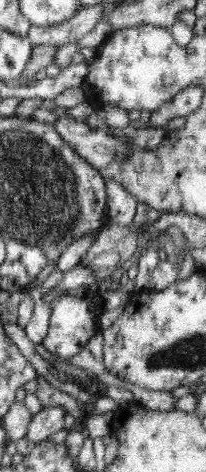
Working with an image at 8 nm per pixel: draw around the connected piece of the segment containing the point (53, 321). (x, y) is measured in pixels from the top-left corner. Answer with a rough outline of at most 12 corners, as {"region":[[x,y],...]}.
{"region":[[90,295],[51,303],[41,343],[69,360],[101,330]]}

